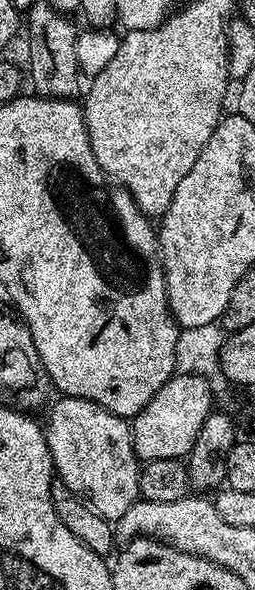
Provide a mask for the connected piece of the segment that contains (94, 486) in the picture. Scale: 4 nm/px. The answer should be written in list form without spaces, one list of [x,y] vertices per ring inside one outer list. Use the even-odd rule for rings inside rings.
[[[71,395],[59,398],[59,403],[54,408],[51,406],[50,420],[45,420],[44,430],[48,449],[52,453],[54,462],[54,473],[57,478],[72,489],[84,500],[96,513],[104,518],[116,521],[128,513],[128,509],[138,502],[140,496],[138,486],[140,485],[140,460],[134,451],[134,442],[130,432],[131,424],[123,419],[121,415],[112,413],[100,405],[96,405],[87,399],[72,397]]]

